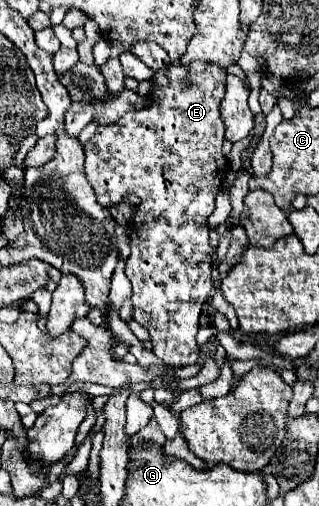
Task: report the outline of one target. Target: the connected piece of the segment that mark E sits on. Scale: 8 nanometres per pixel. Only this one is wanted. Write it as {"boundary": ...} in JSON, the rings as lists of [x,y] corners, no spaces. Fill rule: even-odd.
{"boundary":[[[173,62],[169,68],[157,70],[153,76],[153,90],[151,96],[155,98],[155,104],[151,108],[144,108],[139,112],[129,112],[123,114],[117,122],[113,122],[113,126],[101,126],[97,128],[97,132],[83,144],[85,150],[85,176],[89,180],[89,184],[93,186],[97,200],[101,206],[109,208],[115,206],[117,202],[123,202],[127,194],[135,194],[141,198],[139,210],[135,214],[135,219],[130,226],[130,248],[131,254],[125,260],[125,274],[133,284],[133,320],[137,320],[143,328],[149,330],[151,334],[151,342],[153,342],[153,352],[157,354],[157,358],[161,358],[165,364],[169,366],[189,366],[195,364],[199,360],[199,346],[195,344],[195,336],[199,330],[199,314],[201,314],[201,306],[203,302],[209,298],[209,294],[213,292],[213,282],[211,282],[211,246],[209,246],[209,228],[207,228],[207,218],[211,216],[211,212],[215,210],[215,196],[223,184],[225,178],[225,156],[221,152],[223,140],[225,140],[225,132],[215,132],[217,126],[221,126],[221,116],[219,116],[219,104],[223,100],[225,94],[225,68],[217,66],[217,64],[205,64],[205,62],[191,62],[191,66],[179,66],[177,62]]]}

